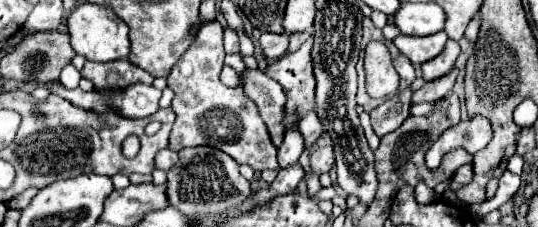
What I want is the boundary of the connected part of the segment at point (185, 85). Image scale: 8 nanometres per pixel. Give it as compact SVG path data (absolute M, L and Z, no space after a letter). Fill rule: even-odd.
M218 22L206 24L198 32L198 38L186 56L182 56L182 60L168 74L168 88L172 88L176 94L172 100L176 122L170 132L168 148L178 152L186 146L212 146L232 156L238 164L248 164L254 170L277 170L280 168L277 148L270 142L266 124L258 114L258 106L248 96L244 96L243 88L229 88L220 82L224 54L222 26Z

